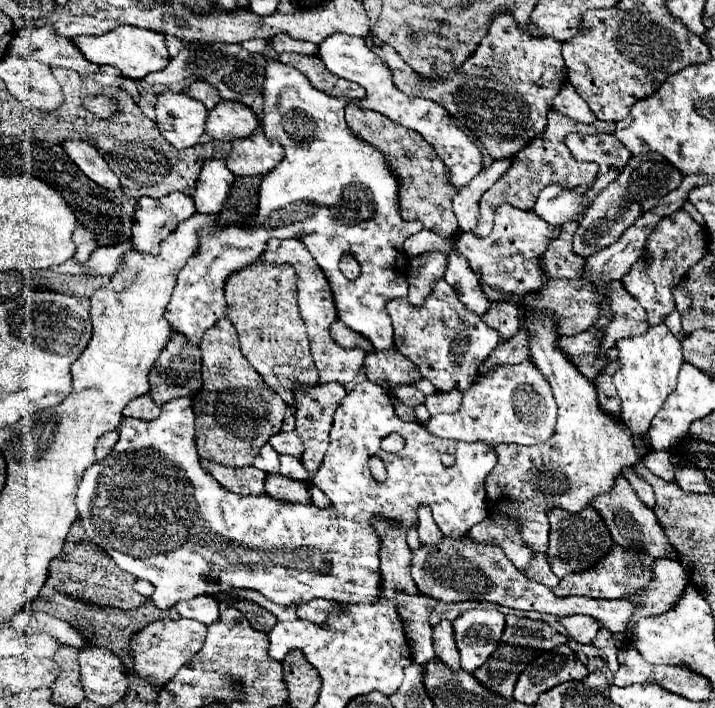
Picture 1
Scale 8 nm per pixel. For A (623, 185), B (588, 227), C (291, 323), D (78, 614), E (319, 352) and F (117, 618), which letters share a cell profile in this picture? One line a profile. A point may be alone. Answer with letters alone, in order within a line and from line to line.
A B
C
D F
E

